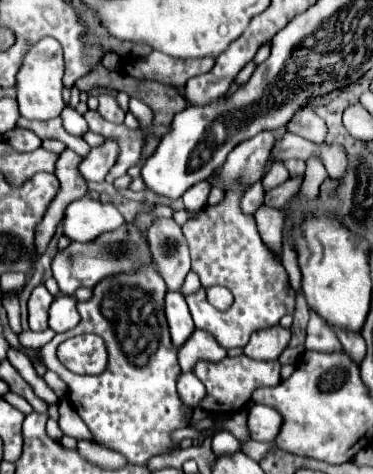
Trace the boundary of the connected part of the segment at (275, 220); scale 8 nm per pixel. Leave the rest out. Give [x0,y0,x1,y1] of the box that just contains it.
[255,206,285,260]

